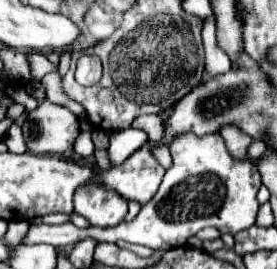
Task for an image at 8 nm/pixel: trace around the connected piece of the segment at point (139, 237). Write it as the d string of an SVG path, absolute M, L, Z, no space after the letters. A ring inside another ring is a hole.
M219 132L215 134L207 134L207 136L195 136L195 134L183 134L177 136L175 140L171 140L169 144L171 150L171 158L173 164L167 170L157 194L153 196L151 202L147 202L141 212L137 214L135 220L131 222L121 222L119 226L113 228L77 228L69 222L59 224L59 226L31 226L29 234L25 238L25 244L51 244L55 248L67 248L83 238L93 238L97 242L117 242L117 240L125 240L125 242L133 242L133 244L141 244L153 250L171 250L177 246L183 246L191 236L195 236L201 228L213 226L219 232L229 232L229 234L237 234L239 230L245 230L249 226L255 224L257 218L257 210L259 210L259 202L257 202L257 190L261 188L261 176L259 170L255 168L255 164L251 160L235 160L231 158L231 154L225 148L225 140Z

